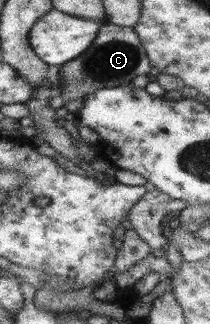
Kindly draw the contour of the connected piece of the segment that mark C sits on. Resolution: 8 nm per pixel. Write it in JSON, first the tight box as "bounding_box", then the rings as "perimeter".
{"bounding_box":[60,22,151,102],"perimeter":[[[107,22],[102,23],[96,40],[86,52],[65,63],[60,67],[60,95],[65,102],[84,99],[96,90],[131,84],[136,76],[149,75],[151,68],[150,59],[133,28]]]}

